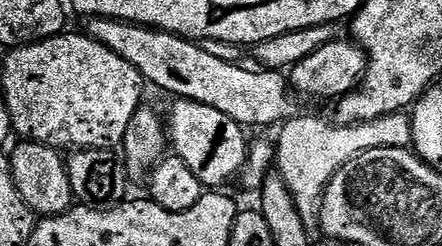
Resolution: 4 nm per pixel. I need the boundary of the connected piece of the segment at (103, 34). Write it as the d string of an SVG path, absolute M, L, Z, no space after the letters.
M94 16L87 21L88 28L86 28L86 35L89 36L94 42L98 42L102 46L106 46L110 50L114 50L114 54L118 54L118 58L126 58L126 62L130 62L130 66L134 66L134 70L138 70L138 74L149 85L152 84L156 88L161 88L164 92L169 92L172 98L179 98L181 100L193 100L195 104L201 104L202 106L214 106L214 110L222 110L222 114L226 114L226 118L234 118L234 122L238 122L245 129L251 130L251 128L264 128L267 124L273 124L273 126L279 126L284 123L285 120L292 120L295 116L301 115L302 108L298 101L297 93L289 85L289 77L280 70L259 70L255 72L252 68L239 68L239 63L231 60L223 60L222 58L214 58L214 54L206 54L206 50L199 43L193 42L185 37L176 36L172 32L161 32L159 28L149 28L142 24L130 24L126 20L108 20L104 16Z

